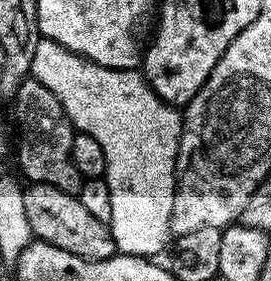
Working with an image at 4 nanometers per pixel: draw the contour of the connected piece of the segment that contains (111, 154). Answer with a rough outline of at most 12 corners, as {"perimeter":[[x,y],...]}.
{"perimeter":[[42,38],[31,72],[107,153],[122,255],[171,239],[183,115]]}

